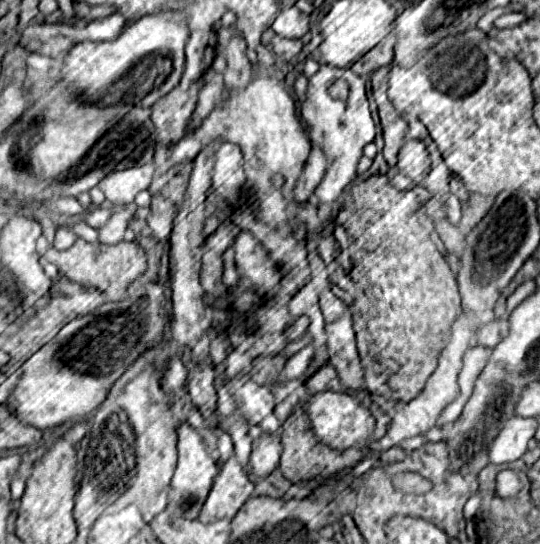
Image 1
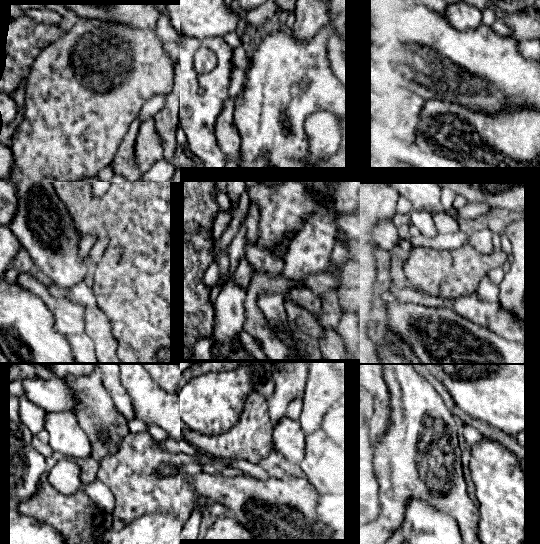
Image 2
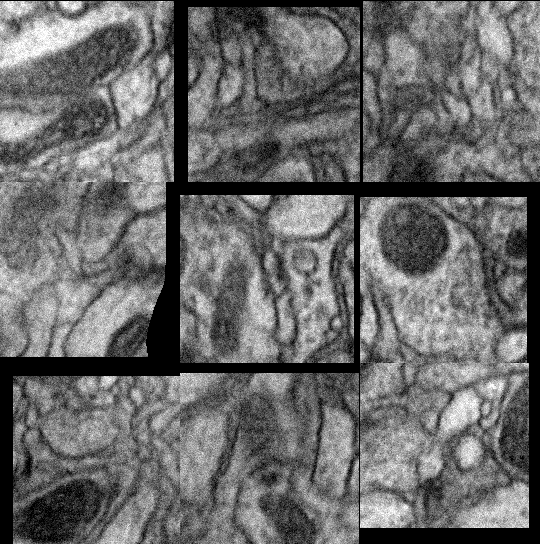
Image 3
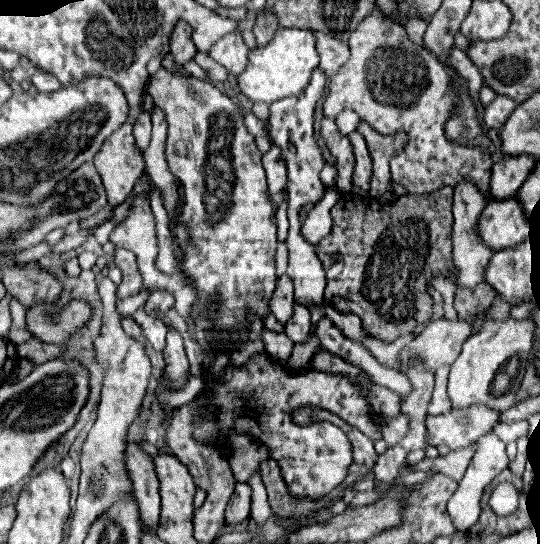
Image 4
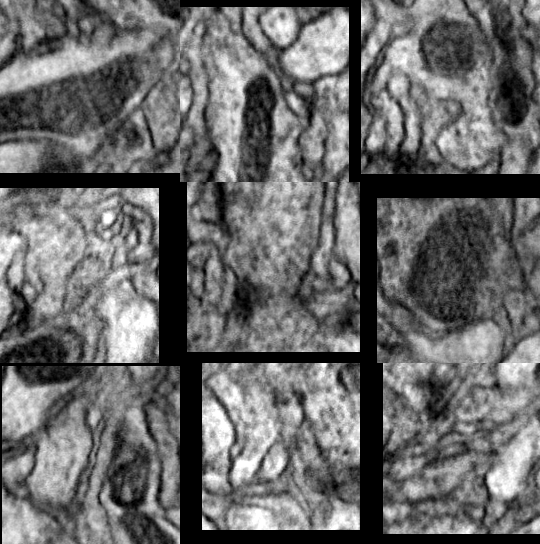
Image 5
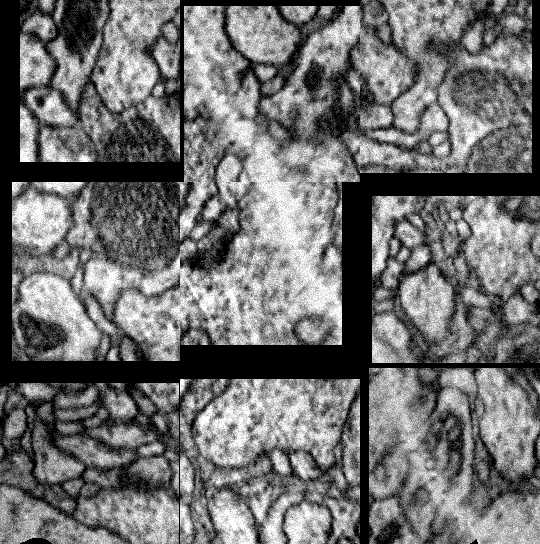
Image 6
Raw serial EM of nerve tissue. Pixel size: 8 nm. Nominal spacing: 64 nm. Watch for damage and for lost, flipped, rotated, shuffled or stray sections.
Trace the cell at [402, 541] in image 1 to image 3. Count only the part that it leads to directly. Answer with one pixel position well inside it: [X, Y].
[379, 519]

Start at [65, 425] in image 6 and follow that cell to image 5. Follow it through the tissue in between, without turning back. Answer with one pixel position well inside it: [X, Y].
[481, 445]

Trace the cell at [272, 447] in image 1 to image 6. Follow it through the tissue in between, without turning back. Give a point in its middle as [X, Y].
[304, 468]

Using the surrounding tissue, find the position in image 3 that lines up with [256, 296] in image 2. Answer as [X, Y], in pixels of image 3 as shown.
[461, 110]

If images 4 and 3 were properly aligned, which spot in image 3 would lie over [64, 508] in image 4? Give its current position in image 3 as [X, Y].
[224, 438]

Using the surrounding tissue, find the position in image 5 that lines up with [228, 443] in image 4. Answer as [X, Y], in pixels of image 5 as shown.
[273, 393]

